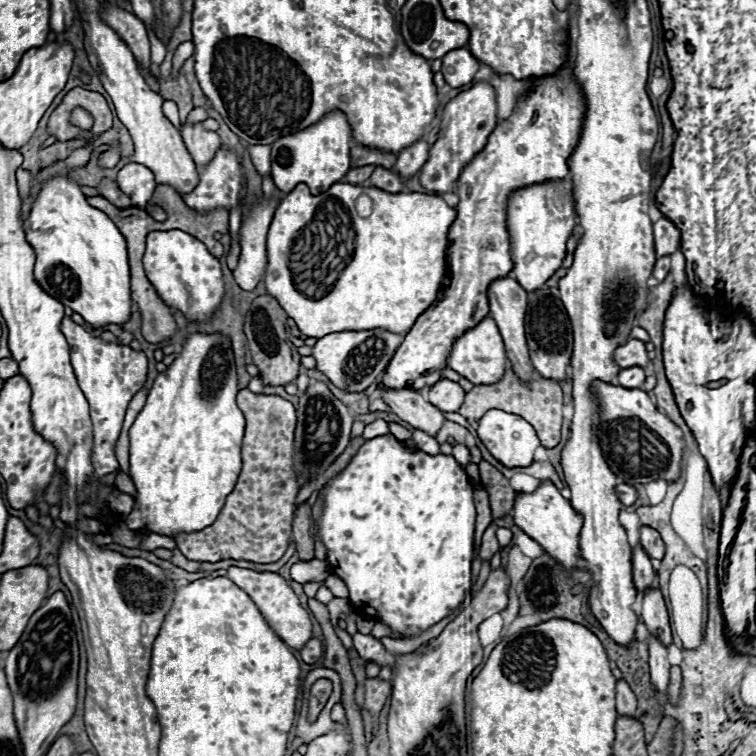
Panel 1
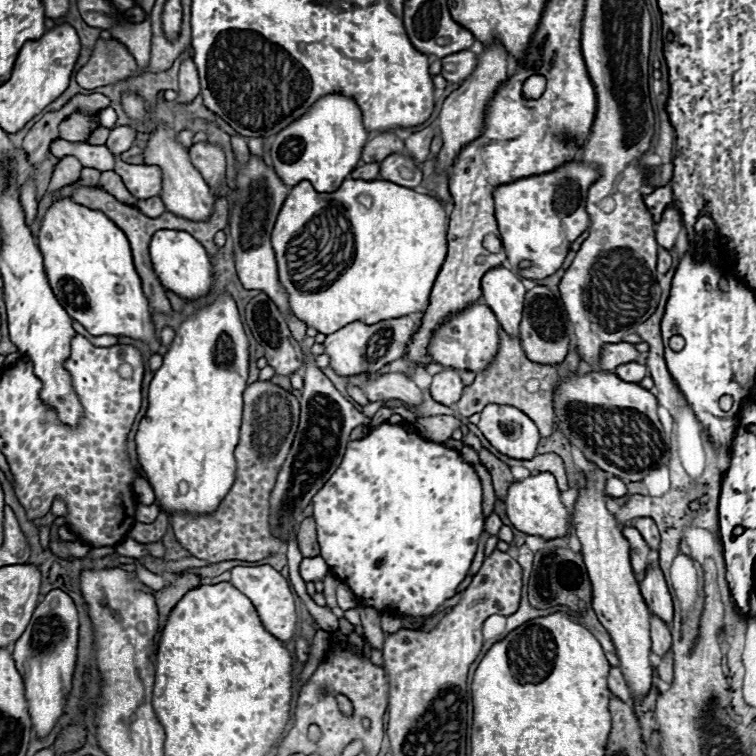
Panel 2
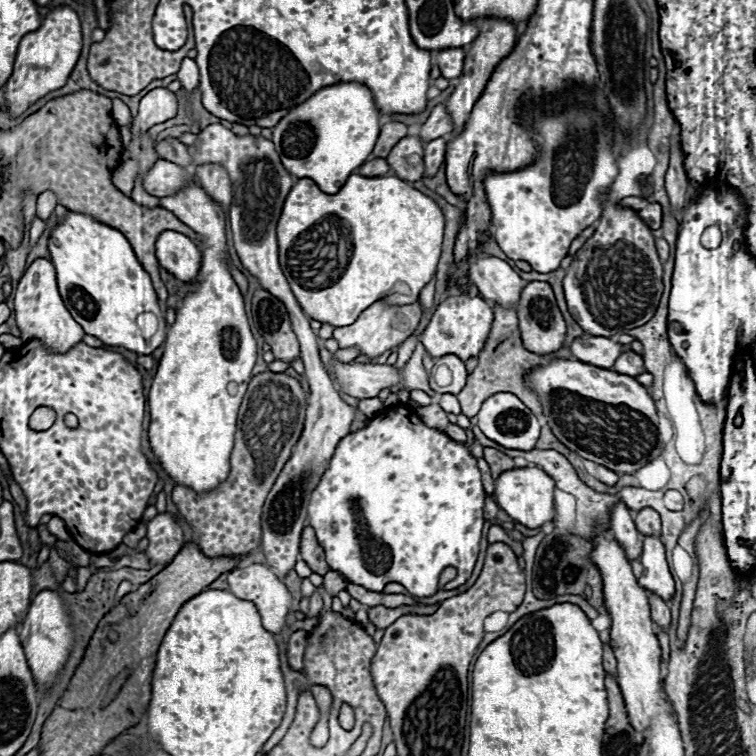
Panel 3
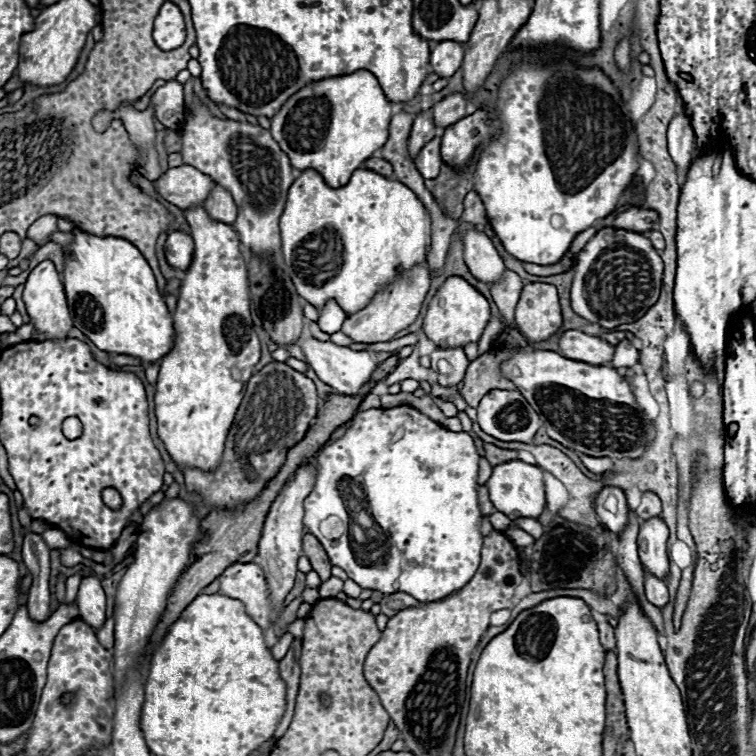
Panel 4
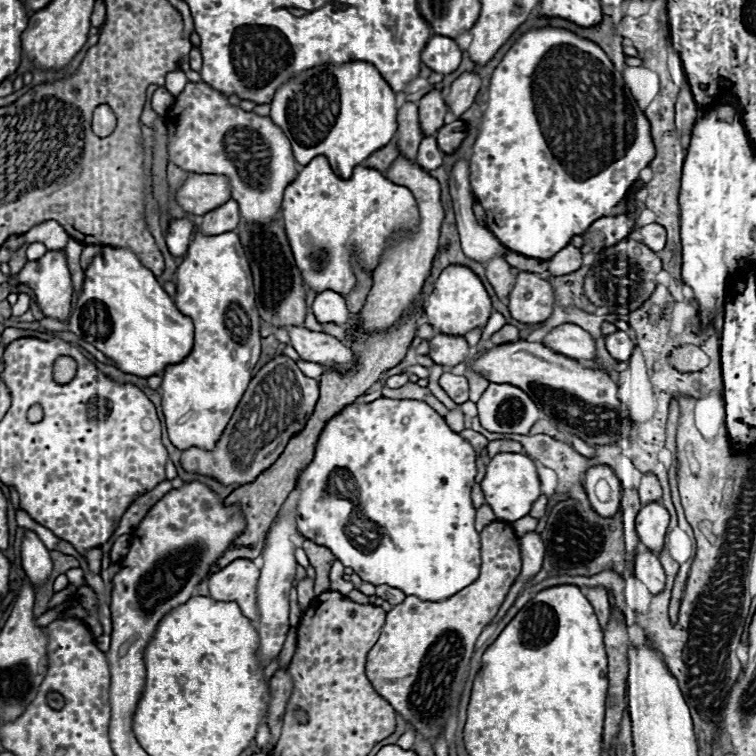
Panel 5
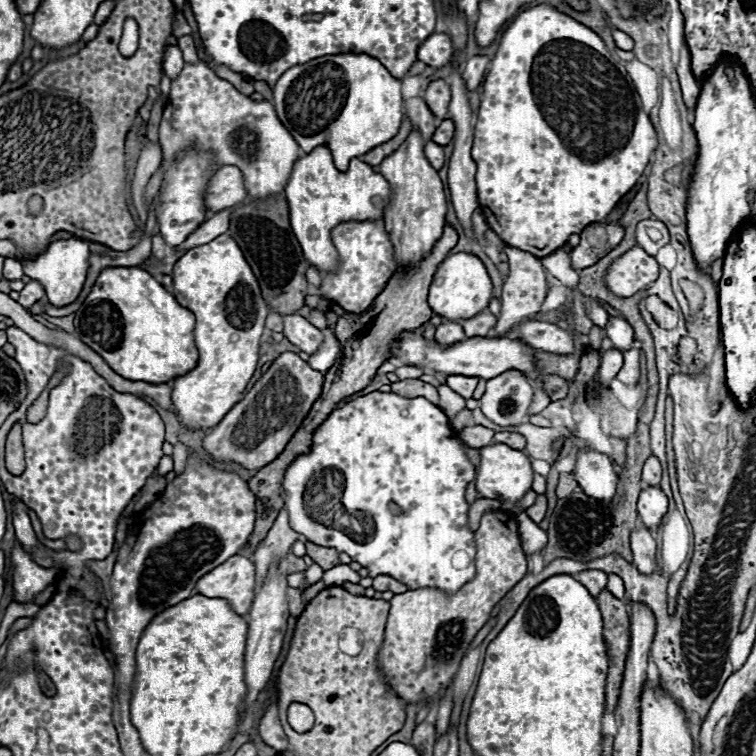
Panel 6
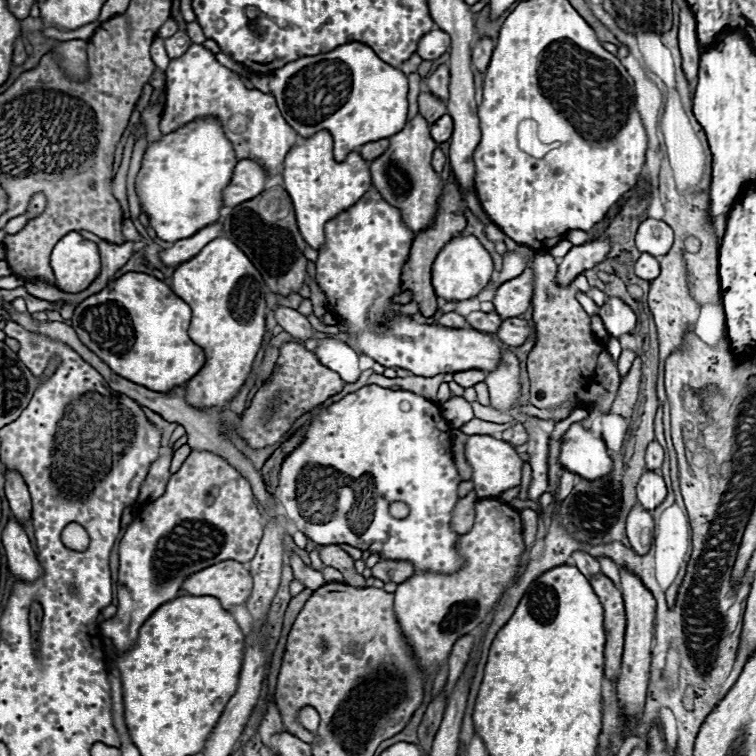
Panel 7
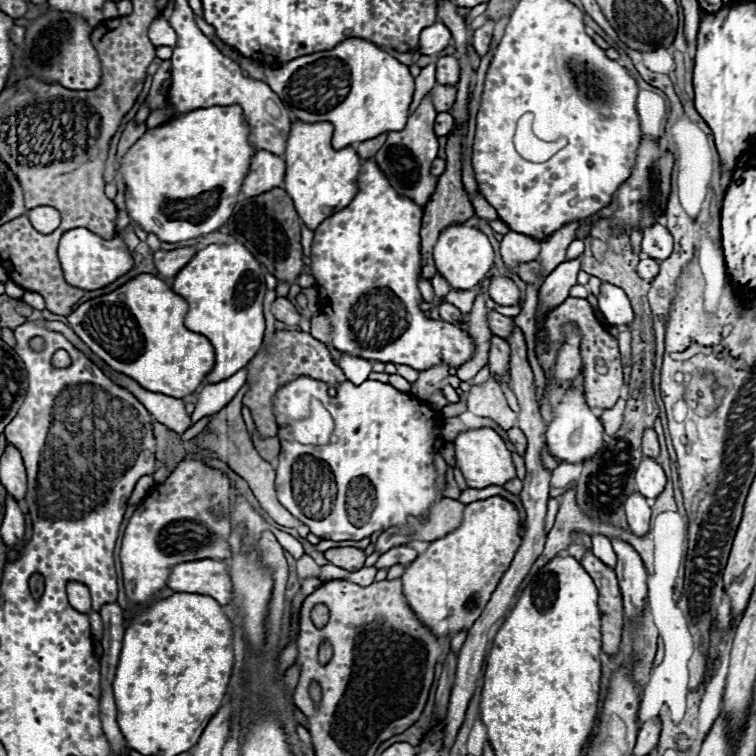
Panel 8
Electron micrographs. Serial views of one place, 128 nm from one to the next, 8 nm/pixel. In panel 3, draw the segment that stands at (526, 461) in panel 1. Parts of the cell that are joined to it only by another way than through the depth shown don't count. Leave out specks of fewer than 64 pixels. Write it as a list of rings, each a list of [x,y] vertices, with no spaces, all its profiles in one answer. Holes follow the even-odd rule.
[[[510,392],[490,396],[478,412],[478,428],[510,450],[534,450],[540,436],[536,416]]]

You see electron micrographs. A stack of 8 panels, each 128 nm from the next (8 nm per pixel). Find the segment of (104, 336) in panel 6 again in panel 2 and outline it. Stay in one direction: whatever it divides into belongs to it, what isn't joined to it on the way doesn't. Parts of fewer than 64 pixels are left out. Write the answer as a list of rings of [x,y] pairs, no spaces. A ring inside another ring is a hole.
[[[68,196],[54,200],[42,218],[38,248],[44,256],[44,270],[54,296],[92,336],[130,336],[150,344],[152,352],[159,349],[148,300],[132,264],[130,244],[112,220],[108,220],[100,210],[76,204]]]

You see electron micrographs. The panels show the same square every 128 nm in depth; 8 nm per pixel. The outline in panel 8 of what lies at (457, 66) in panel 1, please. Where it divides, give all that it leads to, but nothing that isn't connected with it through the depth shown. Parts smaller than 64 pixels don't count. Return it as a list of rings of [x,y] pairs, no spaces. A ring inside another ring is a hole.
[[[436,22],[436,24],[432,24],[432,26],[428,26],[428,28],[422,30],[418,52],[424,54],[424,56],[438,54],[438,52],[442,52],[448,46],[450,38],[452,38],[450,30],[442,22]]]

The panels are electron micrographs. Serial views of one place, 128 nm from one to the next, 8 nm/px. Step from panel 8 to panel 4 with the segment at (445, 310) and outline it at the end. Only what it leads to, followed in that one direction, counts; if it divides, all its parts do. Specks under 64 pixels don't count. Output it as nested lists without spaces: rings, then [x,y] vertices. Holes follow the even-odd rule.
[[[446,348],[446,350],[434,350],[430,354],[432,358],[432,368],[436,368],[438,360],[446,360],[452,366],[452,374],[450,376],[440,376],[438,384],[440,386],[458,386],[464,380],[466,368],[470,364],[470,360],[466,358],[462,348]]]

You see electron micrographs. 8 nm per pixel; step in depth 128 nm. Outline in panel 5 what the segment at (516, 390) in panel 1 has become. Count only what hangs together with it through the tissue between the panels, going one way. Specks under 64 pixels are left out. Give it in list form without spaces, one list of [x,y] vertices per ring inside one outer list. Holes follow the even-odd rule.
[[[494,258],[486,264],[486,278],[494,286],[496,296],[502,302],[508,302],[508,296],[516,284],[516,274],[510,272],[510,264],[504,258]],[[472,370],[466,372],[466,378],[468,378],[468,384],[470,384],[470,400],[478,402],[478,398],[482,396],[482,392],[488,388],[490,382],[484,376],[480,376],[480,374],[472,372]]]

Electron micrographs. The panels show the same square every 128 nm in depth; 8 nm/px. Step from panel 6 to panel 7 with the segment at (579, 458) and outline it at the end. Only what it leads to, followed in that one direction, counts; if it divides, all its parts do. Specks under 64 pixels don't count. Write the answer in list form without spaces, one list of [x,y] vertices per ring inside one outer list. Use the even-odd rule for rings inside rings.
[[[574,422],[564,434],[560,462],[566,470],[590,482],[610,476],[612,472],[612,458],[606,452],[604,440],[592,436],[592,432],[582,428],[580,422]]]

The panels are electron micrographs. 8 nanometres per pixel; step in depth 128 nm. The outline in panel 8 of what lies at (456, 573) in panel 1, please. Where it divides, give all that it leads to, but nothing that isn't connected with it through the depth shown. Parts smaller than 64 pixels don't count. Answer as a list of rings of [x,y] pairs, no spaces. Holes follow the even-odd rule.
[[[300,376],[298,380],[282,386],[274,396],[274,414],[278,422],[306,418],[312,398],[320,400],[334,420],[334,434],[330,442],[322,446],[304,446],[294,440],[294,436],[280,432],[282,452],[276,468],[276,492],[280,504],[302,524],[306,524],[312,534],[334,542],[362,540],[372,536],[376,530],[386,532],[392,526],[406,526],[406,516],[410,514],[418,518],[428,516],[432,506],[444,498],[436,484],[438,472],[434,466],[434,458],[444,444],[440,412],[406,392],[392,388],[390,384],[376,380],[366,380],[360,386],[346,380],[336,386],[338,394],[334,398],[328,396],[326,390],[326,384]]]

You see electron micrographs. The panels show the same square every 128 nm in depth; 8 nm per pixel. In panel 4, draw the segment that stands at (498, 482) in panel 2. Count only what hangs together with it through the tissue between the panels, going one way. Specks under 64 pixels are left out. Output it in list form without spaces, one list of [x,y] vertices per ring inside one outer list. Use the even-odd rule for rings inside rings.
[[[484,444],[484,452],[486,452],[486,460],[492,466],[498,466],[502,462],[510,462],[510,460],[516,460],[518,458],[518,452],[516,450],[504,450],[504,448],[498,448],[494,444]]]

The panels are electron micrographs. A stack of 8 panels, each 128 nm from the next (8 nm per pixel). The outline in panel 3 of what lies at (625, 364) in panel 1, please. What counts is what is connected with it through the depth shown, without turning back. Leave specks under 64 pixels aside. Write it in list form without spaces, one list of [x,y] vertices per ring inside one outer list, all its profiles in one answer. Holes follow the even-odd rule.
[[[582,336],[576,338],[570,346],[576,360],[586,364],[598,364],[598,368],[612,368],[616,358],[628,350],[628,346],[612,342],[604,336]]]

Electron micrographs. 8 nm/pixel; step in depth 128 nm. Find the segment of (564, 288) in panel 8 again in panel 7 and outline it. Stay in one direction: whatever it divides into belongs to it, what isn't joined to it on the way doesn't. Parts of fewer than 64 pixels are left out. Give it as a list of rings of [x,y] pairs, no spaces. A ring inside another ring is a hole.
[[[592,238],[582,246],[572,246],[572,250],[562,258],[562,264],[558,266],[556,280],[562,286],[568,286],[578,274],[582,274],[586,268],[594,268],[594,264],[602,262],[612,248],[610,238]]]

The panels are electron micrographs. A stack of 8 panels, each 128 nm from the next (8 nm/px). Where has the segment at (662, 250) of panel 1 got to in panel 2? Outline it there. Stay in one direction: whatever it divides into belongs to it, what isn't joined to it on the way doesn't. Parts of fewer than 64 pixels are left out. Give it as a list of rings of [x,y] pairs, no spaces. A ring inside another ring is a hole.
[[[670,206],[664,210],[660,222],[656,224],[656,242],[666,248],[666,250],[672,250],[674,244],[676,244],[676,238],[678,238],[678,232],[682,230],[682,218],[680,218],[680,212],[678,208]]]

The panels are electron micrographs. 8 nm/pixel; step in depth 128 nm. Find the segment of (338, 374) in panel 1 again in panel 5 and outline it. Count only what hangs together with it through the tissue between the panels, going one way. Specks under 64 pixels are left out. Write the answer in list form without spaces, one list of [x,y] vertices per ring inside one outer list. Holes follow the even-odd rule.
[[[402,156],[396,158],[396,162],[390,166],[386,176],[400,186],[406,186],[412,190],[418,210],[420,210],[420,226],[416,234],[410,240],[402,240],[394,244],[390,250],[384,252],[382,264],[374,270],[372,274],[372,288],[366,296],[366,302],[362,310],[358,312],[358,330],[362,332],[382,332],[400,322],[400,318],[406,314],[406,310],[416,304],[422,286],[426,284],[432,268],[434,254],[438,250],[438,236],[440,236],[440,226],[444,220],[444,210],[440,206],[440,186],[438,182],[422,170],[418,164],[410,164],[408,160],[402,160]]]

